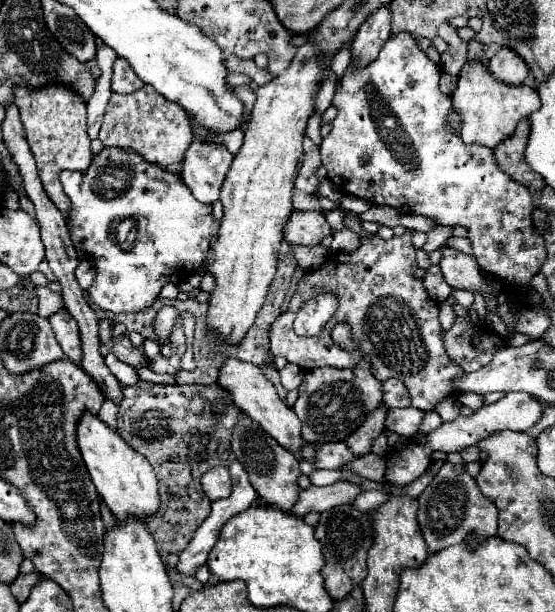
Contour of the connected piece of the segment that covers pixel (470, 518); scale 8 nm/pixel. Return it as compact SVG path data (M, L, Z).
M445 463L433 483L419 495L417 521L427 543L427 551L433 555L449 545L465 543L467 537L475 537L477 543L493 537L497 533L497 507L491 499L481 495L475 479L465 471L465 465Z

